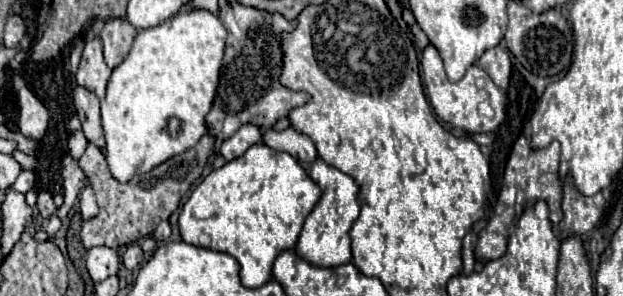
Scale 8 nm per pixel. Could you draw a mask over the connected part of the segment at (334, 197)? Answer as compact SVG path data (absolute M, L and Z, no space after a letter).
M322 160L314 162L310 176L320 186L322 196L304 222L302 234L296 244L296 254L300 258L304 258L306 262L310 262L312 266L320 266L320 268L336 268L336 266L348 264L348 262L352 262L350 228L360 214L358 184L350 176L342 174L340 170L324 164Z

